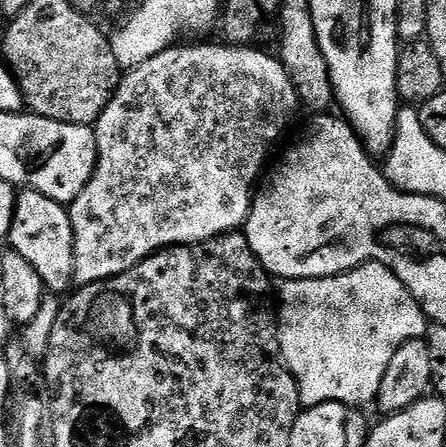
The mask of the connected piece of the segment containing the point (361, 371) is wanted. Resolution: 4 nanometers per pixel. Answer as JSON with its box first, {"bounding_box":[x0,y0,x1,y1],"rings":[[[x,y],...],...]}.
{"bounding_box":[279,262,427,408],"rings":[[[370,262],[361,264],[357,268],[351,269],[338,276],[328,276],[318,280],[287,280],[279,288],[279,339],[281,341],[280,357],[285,361],[285,367],[289,373],[297,380],[297,385],[301,391],[301,403],[305,408],[319,406],[323,402],[343,402],[354,406],[372,405],[379,394],[379,386],[383,386],[383,374],[387,374],[387,365],[391,363],[391,358],[395,358],[399,346],[408,340],[419,340],[426,335],[427,317],[422,308],[417,305],[417,300],[409,293],[407,286],[399,282],[397,275],[385,264]]]}

